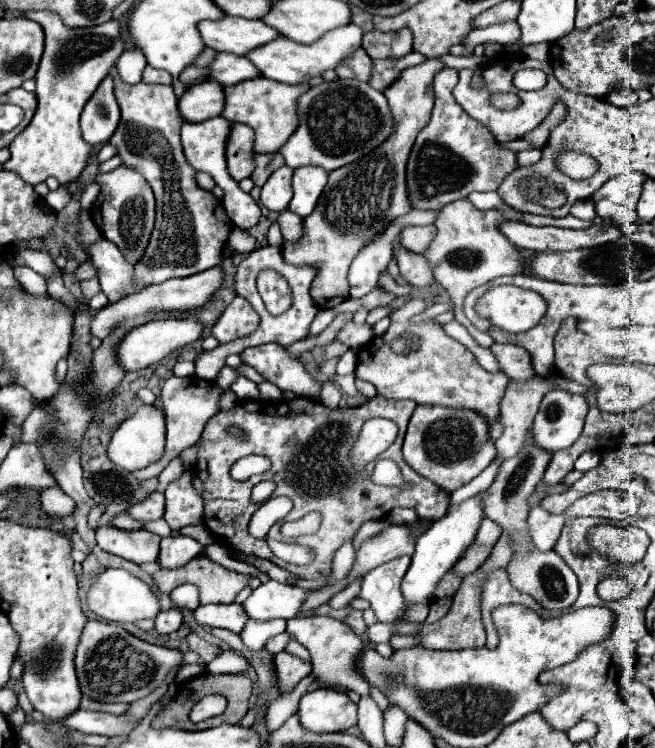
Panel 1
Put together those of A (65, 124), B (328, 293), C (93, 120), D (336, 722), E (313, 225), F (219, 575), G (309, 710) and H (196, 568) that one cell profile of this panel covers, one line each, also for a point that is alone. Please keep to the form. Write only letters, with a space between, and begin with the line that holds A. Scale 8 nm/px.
A
B E
C
D G
F H

